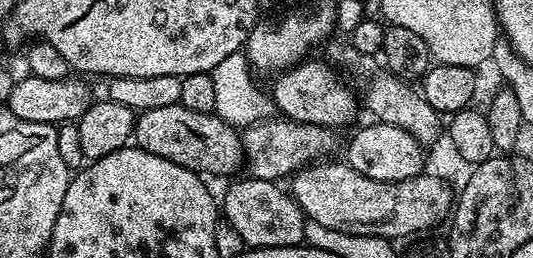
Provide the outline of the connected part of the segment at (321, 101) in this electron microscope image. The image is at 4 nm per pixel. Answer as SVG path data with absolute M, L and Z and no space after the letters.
M303 60L288 70L283 70L273 79L272 97L277 113L292 122L316 124L339 128L346 126L354 118L360 102L344 83L338 79L339 71L329 61L310 62Z

